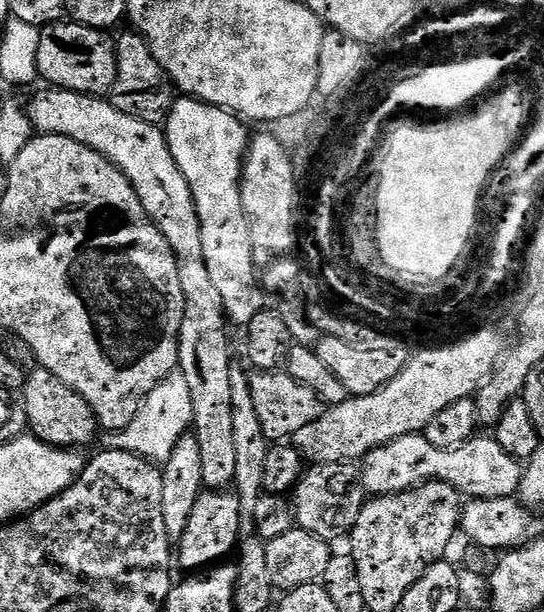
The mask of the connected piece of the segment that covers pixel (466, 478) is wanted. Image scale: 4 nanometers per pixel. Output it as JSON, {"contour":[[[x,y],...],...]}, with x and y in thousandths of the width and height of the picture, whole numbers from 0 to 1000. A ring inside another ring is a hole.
{"contour":[[[779,709],[728,716],[665,747],[662,776],[665,794],[682,812],[719,810],[787,784],[814,784],[851,812],[903,817],[945,810],[960,786],[961,760],[915,727],[906,711],[873,711],[838,732],[805,734]]]}

